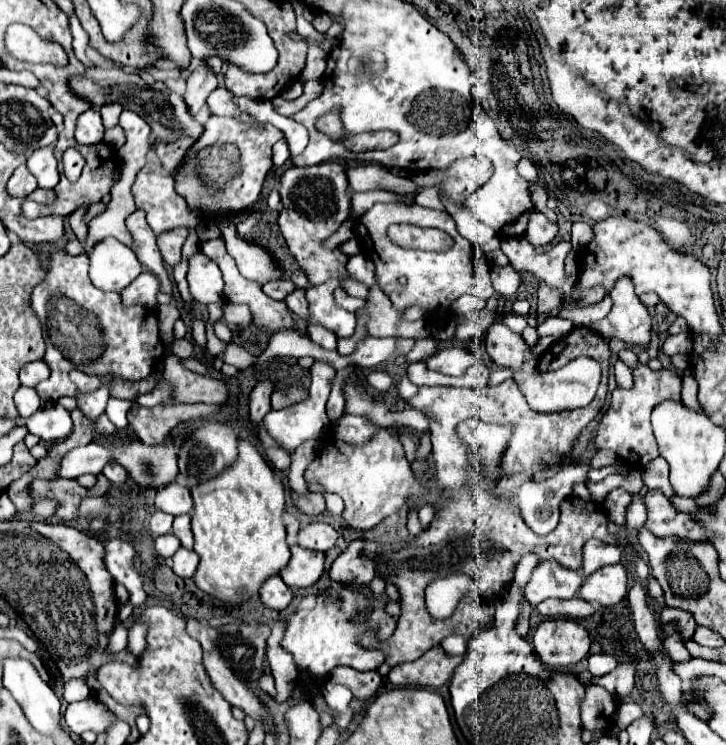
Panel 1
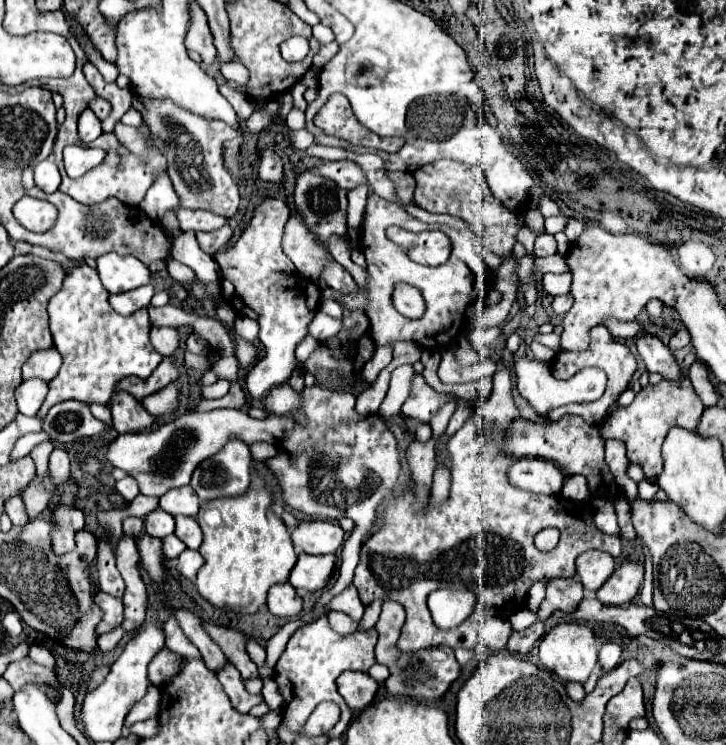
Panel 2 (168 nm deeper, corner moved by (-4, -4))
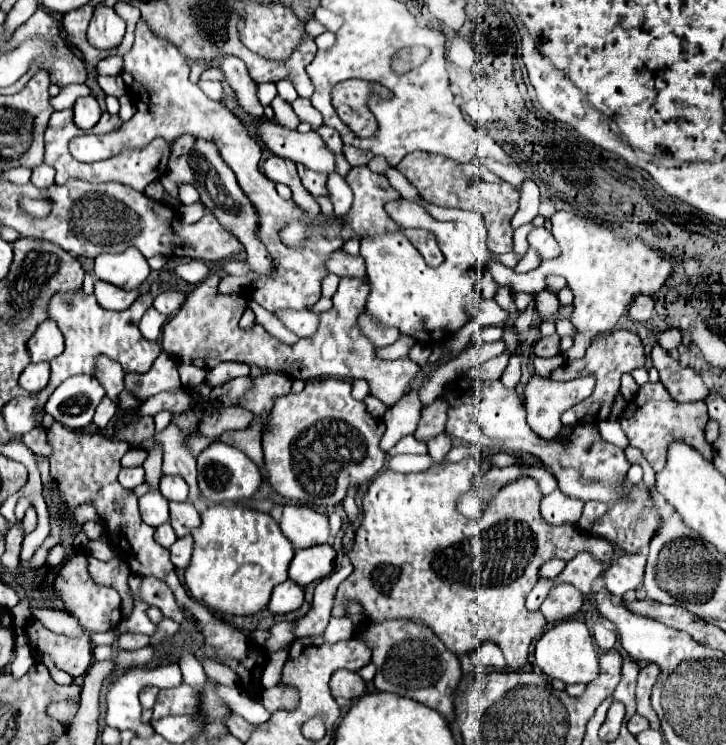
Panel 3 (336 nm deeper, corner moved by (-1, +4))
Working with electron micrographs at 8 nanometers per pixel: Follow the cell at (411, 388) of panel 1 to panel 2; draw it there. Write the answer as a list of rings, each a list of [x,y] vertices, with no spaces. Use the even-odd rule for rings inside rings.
[[[401,365],[393,371],[391,375],[391,385],[387,391],[387,397],[383,399],[381,407],[379,407],[379,415],[383,417],[391,417],[397,415],[401,405],[405,403],[405,399],[411,393],[411,379],[415,377],[415,371],[411,365]]]

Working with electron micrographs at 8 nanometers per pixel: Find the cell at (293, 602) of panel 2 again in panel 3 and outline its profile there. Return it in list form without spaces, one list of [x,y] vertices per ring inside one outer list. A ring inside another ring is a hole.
[[[292,579],[284,581],[282,585],[276,585],[268,603],[268,609],[276,615],[286,615],[296,609],[300,609],[304,603],[304,591],[300,585],[296,585]]]

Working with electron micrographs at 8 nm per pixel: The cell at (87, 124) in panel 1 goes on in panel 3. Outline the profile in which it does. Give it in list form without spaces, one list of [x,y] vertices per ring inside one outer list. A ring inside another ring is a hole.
[[[88,95],[88,97],[80,97],[74,105],[74,123],[80,127],[80,129],[92,129],[98,119],[100,119],[102,111],[100,111],[100,105],[98,101]]]

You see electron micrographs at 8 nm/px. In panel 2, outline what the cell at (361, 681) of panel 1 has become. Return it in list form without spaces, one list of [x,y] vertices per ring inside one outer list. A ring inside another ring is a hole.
[[[345,671],[337,677],[337,691],[353,711],[365,709],[373,701],[377,687],[377,681],[369,673]]]

